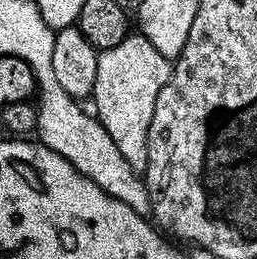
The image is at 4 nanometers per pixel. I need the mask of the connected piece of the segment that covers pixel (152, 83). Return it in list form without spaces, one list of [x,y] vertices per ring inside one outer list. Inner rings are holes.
[[[140,34],[125,36],[123,42],[119,42],[119,46],[104,49],[97,57],[97,73],[95,74],[95,86],[91,97],[91,103],[97,107],[95,115],[107,130],[107,134],[111,134],[111,142],[115,142],[115,146],[119,146],[119,152],[123,154],[123,158],[127,158],[127,162],[136,172],[144,173],[147,166],[149,123],[153,117],[155,102],[159,98],[159,90],[163,90],[163,86],[169,81],[170,75],[170,57],[159,54],[159,50],[155,50],[155,46],[151,46],[151,42]]]

